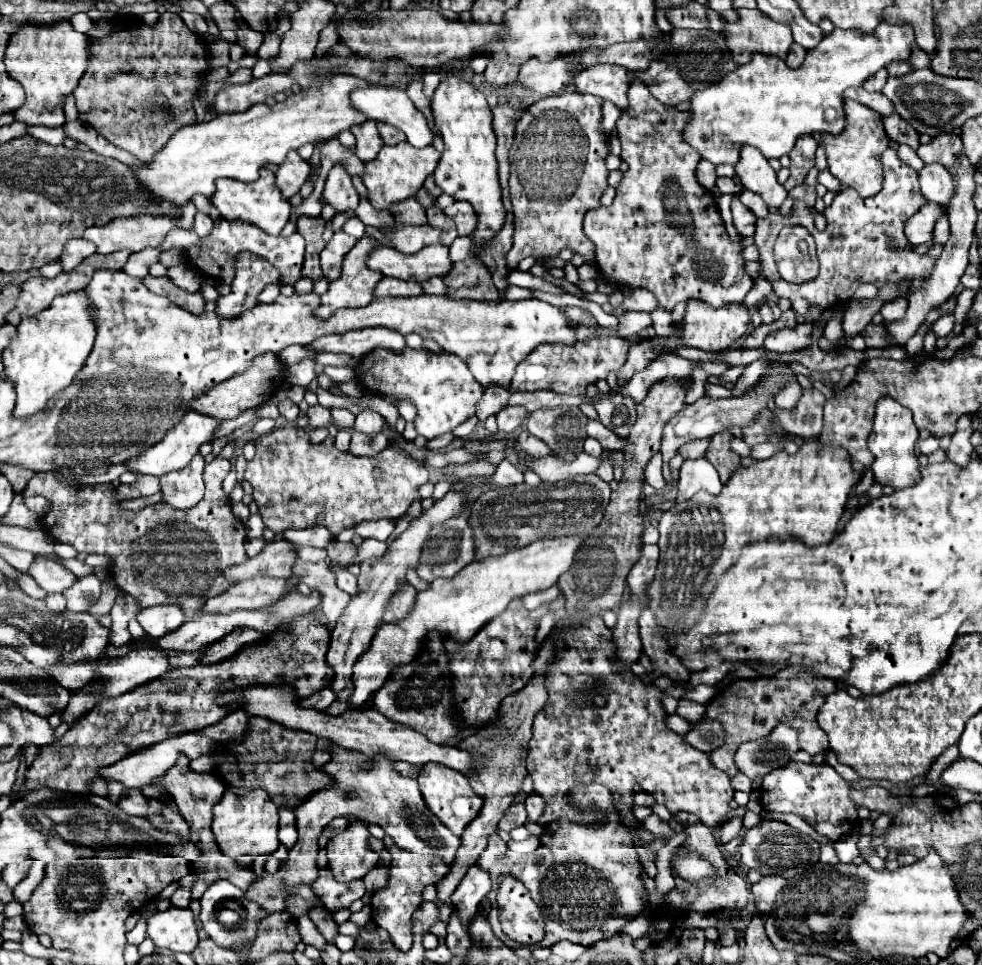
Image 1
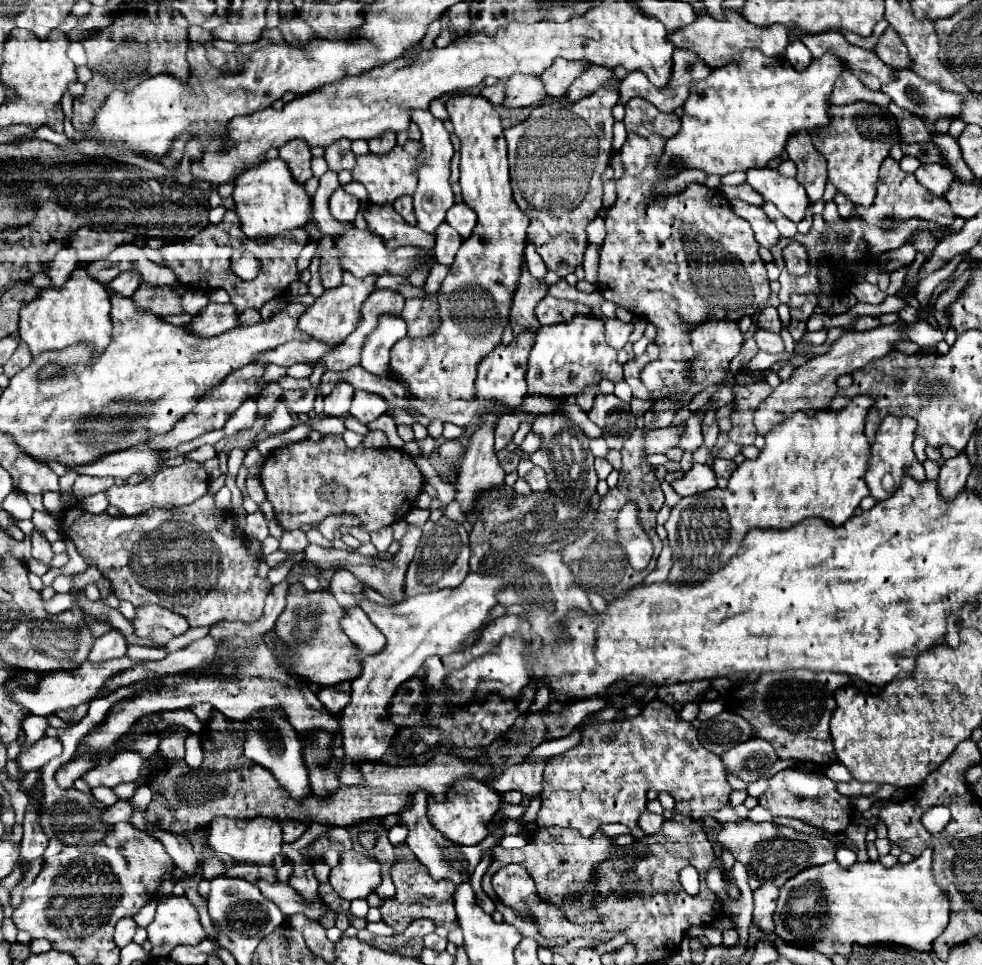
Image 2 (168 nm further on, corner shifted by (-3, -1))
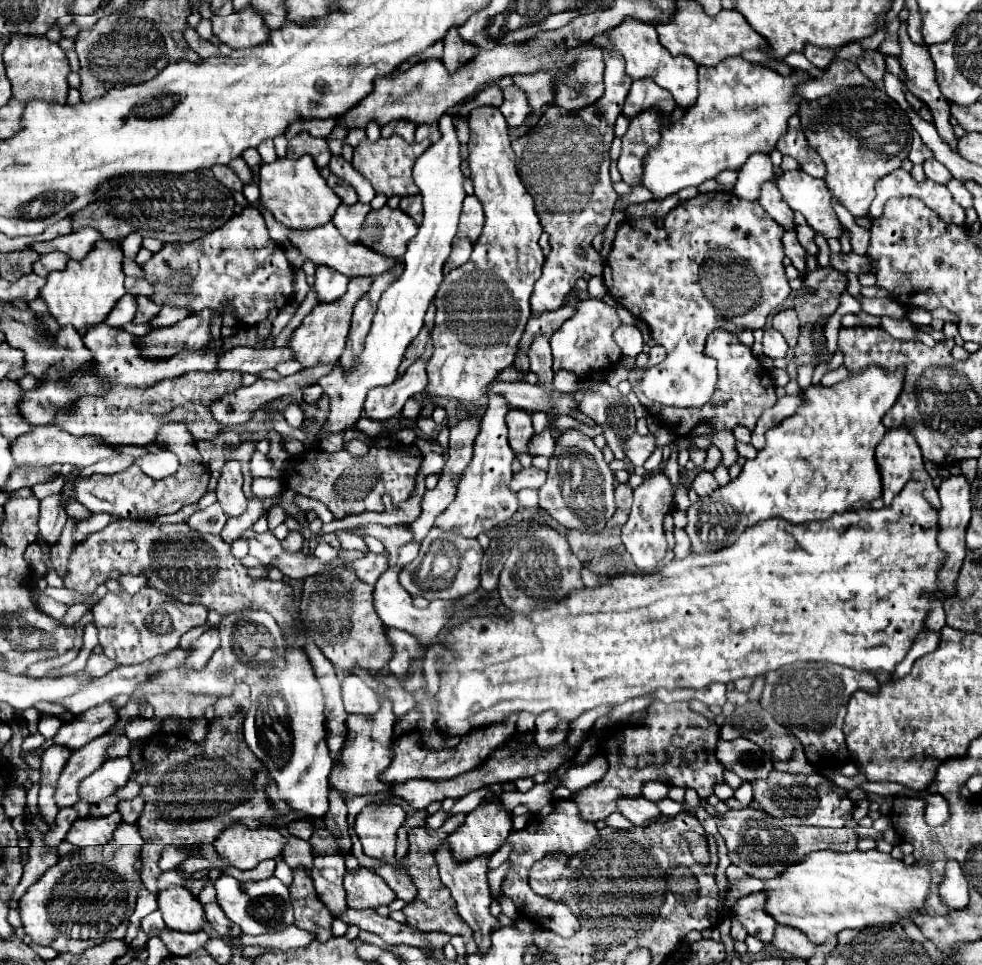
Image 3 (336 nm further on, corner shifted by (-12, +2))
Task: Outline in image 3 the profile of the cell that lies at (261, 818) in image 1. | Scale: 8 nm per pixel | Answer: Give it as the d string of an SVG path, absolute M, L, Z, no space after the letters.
M233 825L219 833L213 847L231 867L249 871L265 859L277 859L285 843L287 839L271 825L259 825L257 829Z

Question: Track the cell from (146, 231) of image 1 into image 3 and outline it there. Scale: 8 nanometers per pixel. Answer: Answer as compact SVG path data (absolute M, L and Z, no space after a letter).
M85 227L85 229L59 236L51 241L36 242L30 248L40 254L59 251L69 255L71 259L83 259L93 249L95 241L99 241L99 239L101 239L101 235L95 229Z

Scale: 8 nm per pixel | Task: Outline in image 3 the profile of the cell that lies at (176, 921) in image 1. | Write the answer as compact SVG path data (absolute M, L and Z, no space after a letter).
M171 885L165 891L157 893L159 911L169 929L181 933L195 933L203 929L205 913L197 897L181 885Z

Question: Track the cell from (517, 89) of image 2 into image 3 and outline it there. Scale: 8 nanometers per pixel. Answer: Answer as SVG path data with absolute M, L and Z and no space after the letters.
M511 85L503 89L503 105L499 111L507 119L509 127L519 127L529 115L529 105L525 105L525 95L515 85Z

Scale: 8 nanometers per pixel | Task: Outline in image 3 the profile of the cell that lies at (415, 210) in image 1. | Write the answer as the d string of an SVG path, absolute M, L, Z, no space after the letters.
M409 195L409 197L401 197L401 203L399 203L399 209L403 213L407 213L409 217L413 217L413 221L417 225L421 225L421 195Z

